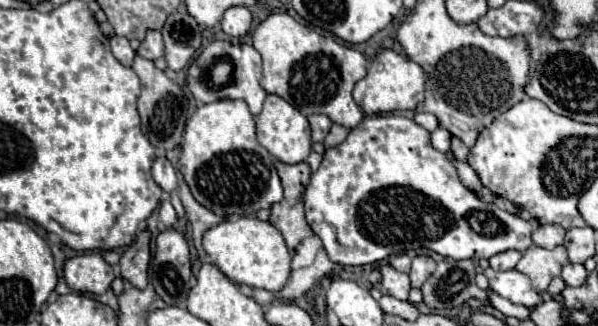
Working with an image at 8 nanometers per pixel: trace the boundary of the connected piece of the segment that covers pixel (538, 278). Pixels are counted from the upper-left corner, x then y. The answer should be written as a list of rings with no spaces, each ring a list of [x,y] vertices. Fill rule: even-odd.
[[[529,247],[521,261],[515,265],[517,271],[525,273],[531,277],[533,289],[537,293],[543,293],[553,277],[561,275],[563,265],[567,263],[567,251],[565,247],[555,247],[555,249],[543,249],[543,247]]]

